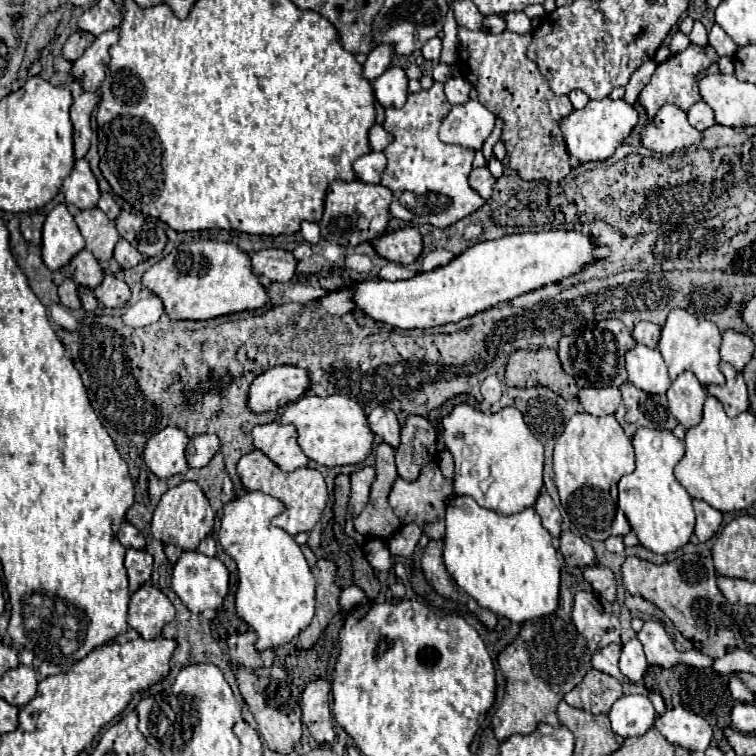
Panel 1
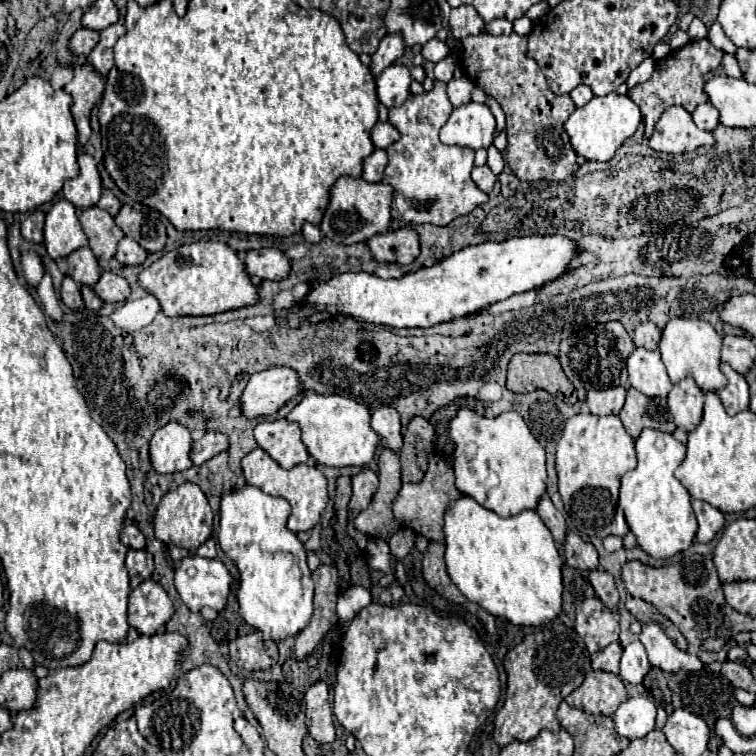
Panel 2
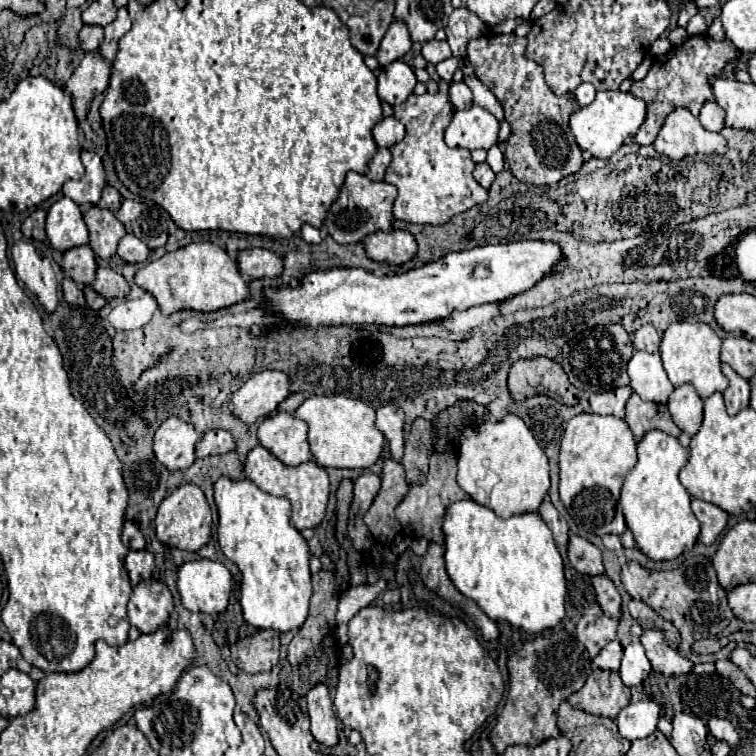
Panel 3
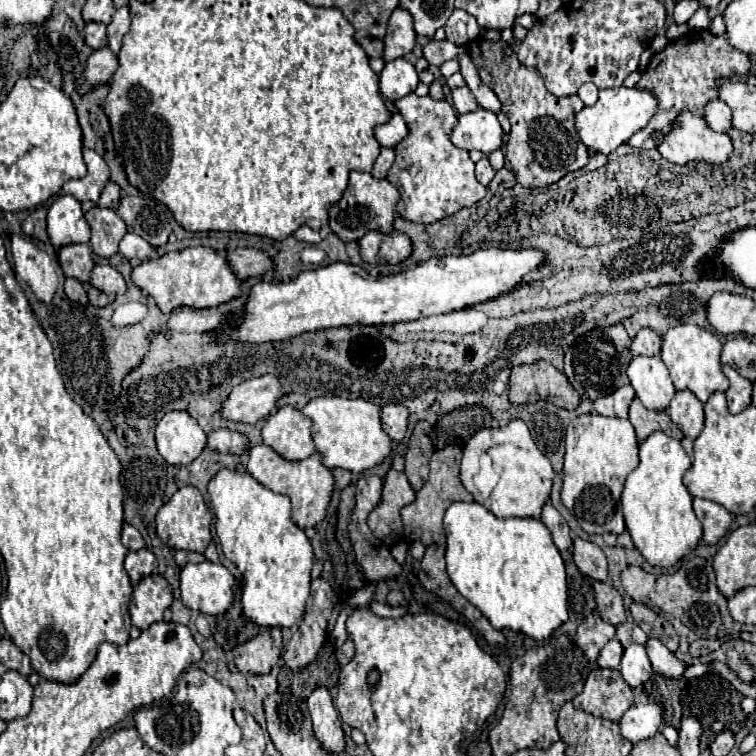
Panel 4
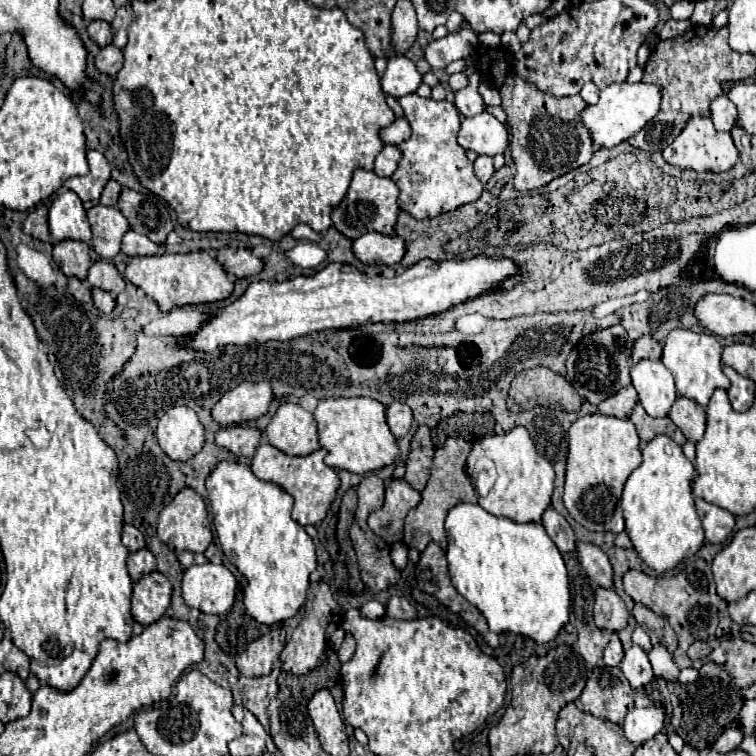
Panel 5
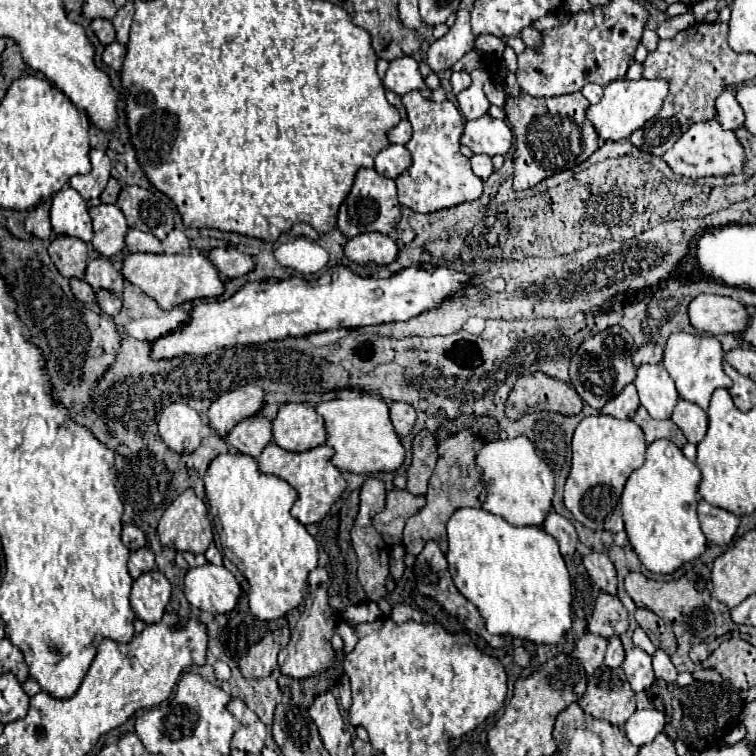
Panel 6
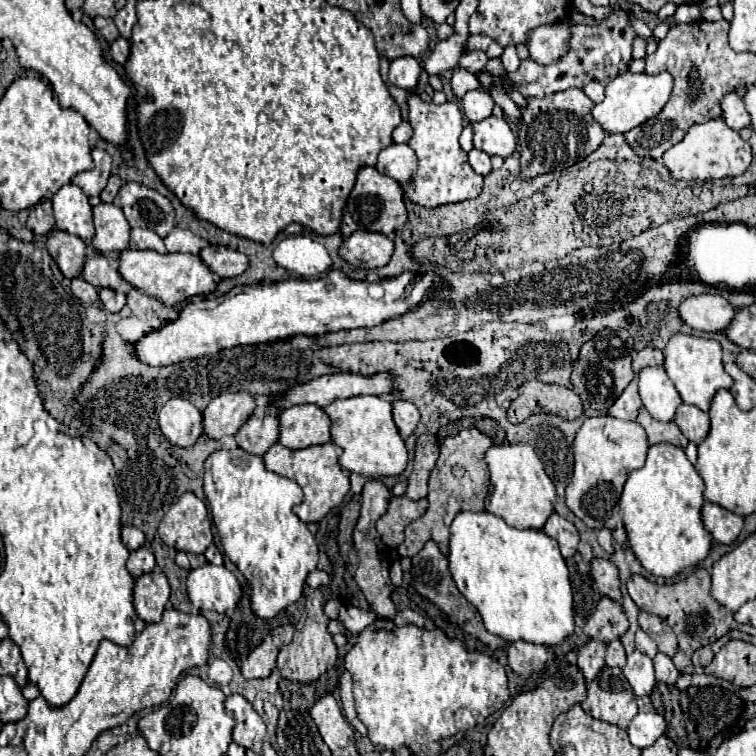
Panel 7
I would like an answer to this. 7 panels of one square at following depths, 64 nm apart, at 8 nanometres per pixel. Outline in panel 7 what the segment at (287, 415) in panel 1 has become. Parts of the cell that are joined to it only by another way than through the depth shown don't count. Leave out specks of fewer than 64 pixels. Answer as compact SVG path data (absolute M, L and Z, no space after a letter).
M352 396L334 400L326 414L332 418L332 442L344 450L340 466L368 478L400 476L408 464L408 450L392 420L392 404L380 396Z

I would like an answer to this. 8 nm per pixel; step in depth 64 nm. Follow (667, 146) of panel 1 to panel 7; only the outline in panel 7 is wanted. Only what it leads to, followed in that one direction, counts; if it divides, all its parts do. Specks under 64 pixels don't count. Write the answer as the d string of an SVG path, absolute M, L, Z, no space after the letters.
M714 118L704 124L694 124L682 142L672 146L662 156L664 166L668 168L674 180L710 180L724 176L740 176L748 170L752 162L752 148L740 134L724 124L724 118Z

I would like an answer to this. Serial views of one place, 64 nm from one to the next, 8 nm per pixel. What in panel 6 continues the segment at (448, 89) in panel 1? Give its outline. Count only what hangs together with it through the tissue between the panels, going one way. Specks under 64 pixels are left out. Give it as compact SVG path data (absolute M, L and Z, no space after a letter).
M480 68L480 70L474 70L470 76L472 76L472 86L458 94L458 106L460 106L460 112L466 116L466 120L476 120L488 114L488 108L490 108L490 102L482 90L484 80L488 80L488 72Z

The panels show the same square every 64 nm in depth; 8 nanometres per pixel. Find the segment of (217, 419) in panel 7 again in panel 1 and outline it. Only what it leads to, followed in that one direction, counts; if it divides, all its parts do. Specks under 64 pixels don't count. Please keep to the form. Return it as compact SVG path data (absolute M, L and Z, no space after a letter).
M274 366L256 376L248 390L248 406L256 414L278 410L308 390L308 372L298 366Z

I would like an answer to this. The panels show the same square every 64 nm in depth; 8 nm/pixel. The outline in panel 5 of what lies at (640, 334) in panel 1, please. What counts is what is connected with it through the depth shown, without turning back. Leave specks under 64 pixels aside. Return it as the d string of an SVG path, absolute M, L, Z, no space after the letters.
M642 336L640 340L636 340L634 352L632 352L632 360L634 362L658 360L660 356L662 356L662 344L656 342L652 336Z

